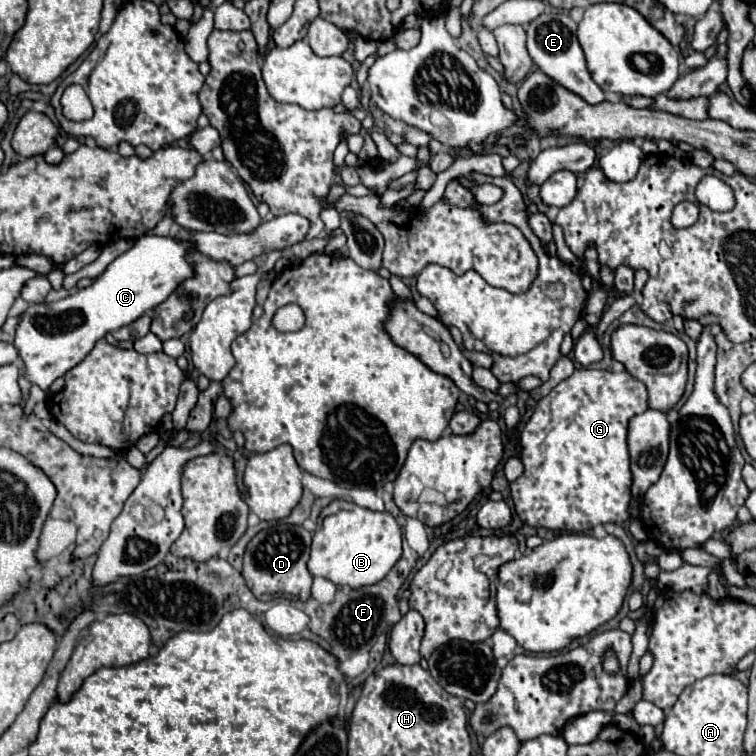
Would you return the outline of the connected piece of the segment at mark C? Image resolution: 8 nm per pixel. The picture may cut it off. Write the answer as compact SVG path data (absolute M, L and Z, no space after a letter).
M142 236L128 252L110 262L88 288L58 302L32 304L22 314L14 340L28 382L38 384L50 394L50 384L80 364L94 348L96 340L130 324L144 312L156 308L156 304L162 304L184 276L192 276L192 262L186 260L188 252L192 252L192 246L172 236Z

